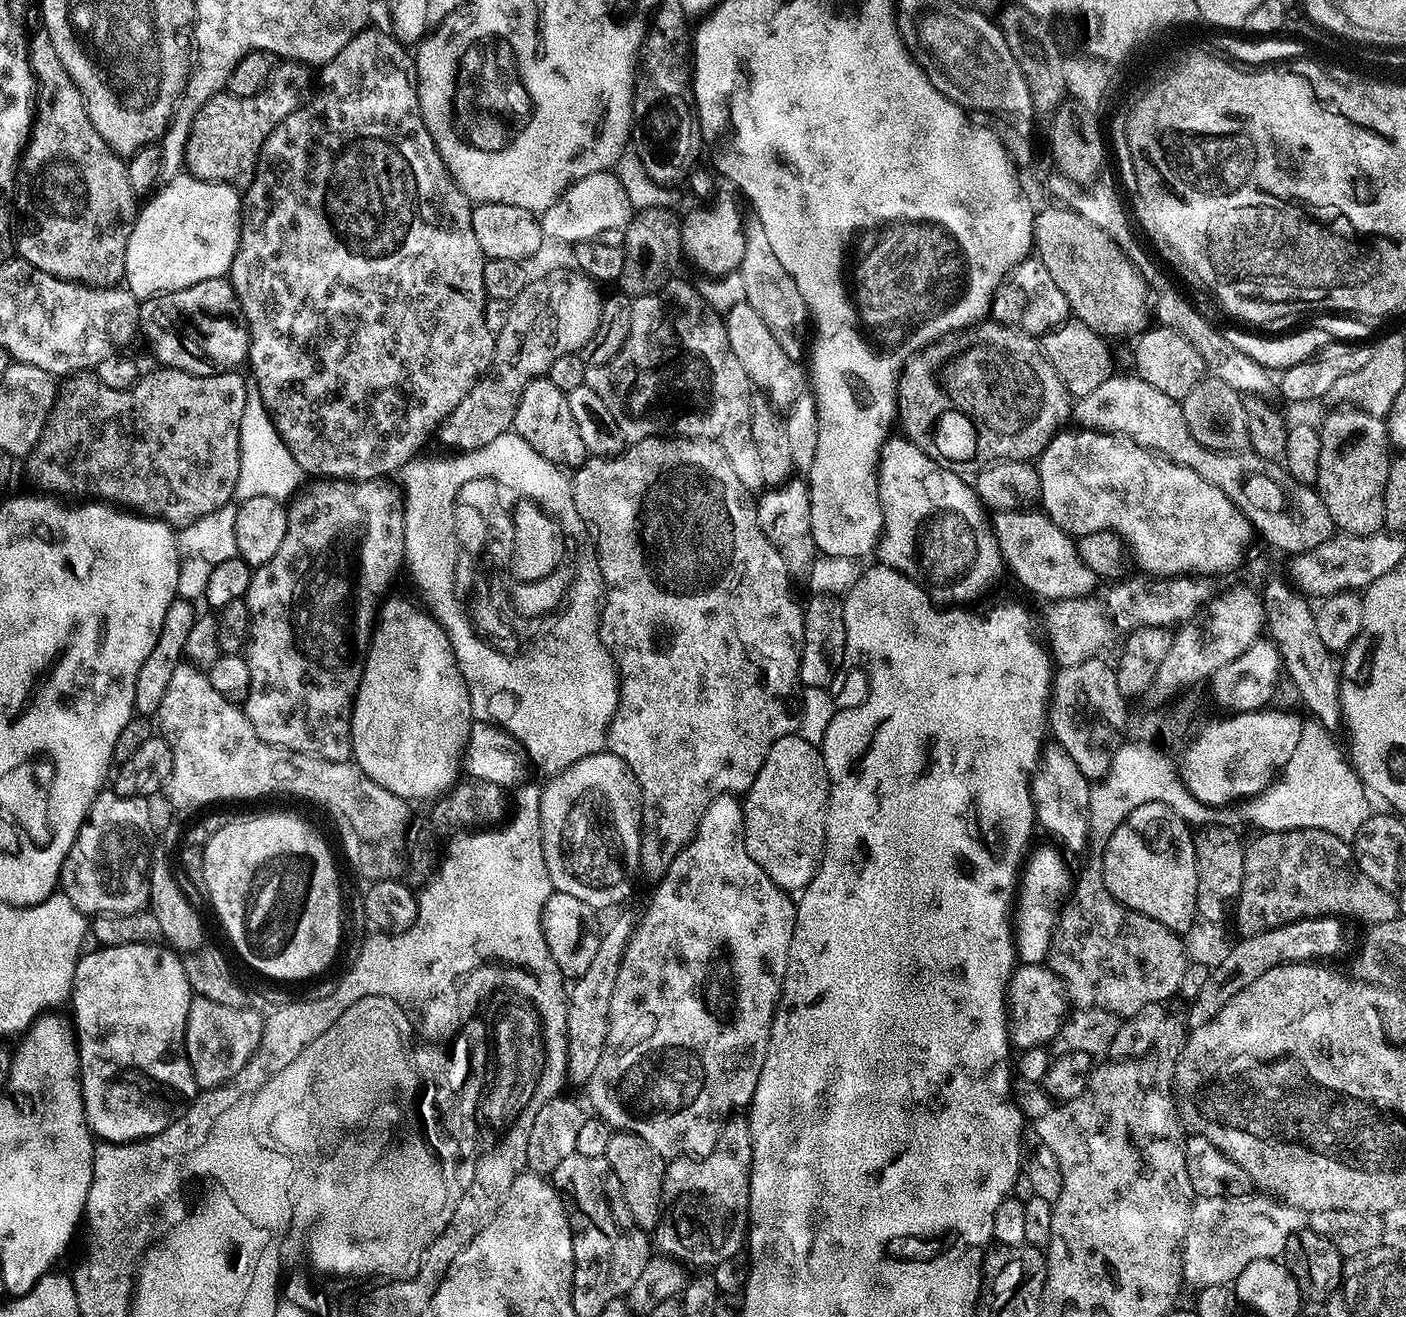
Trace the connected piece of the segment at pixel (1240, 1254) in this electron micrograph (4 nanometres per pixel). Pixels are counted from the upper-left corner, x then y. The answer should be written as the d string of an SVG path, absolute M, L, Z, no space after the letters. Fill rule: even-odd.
M1253 1194L1242 1198L1206 1198L1201 1196L1193 1203L1192 1213L1188 1219L1188 1232L1182 1243L1180 1271L1183 1279L1187 1283L1189 1280L1190 1283L1196 1284L1197 1289L1219 1284L1235 1285L1238 1274L1242 1274L1242 1270L1246 1270L1246 1266L1250 1266L1250 1262L1254 1262L1258 1258L1274 1260L1283 1257L1286 1242L1290 1242L1290 1234L1305 1228L1308 1217L1309 1213L1267 1194Z

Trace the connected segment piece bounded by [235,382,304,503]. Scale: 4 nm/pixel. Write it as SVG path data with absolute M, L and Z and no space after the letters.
M254 382L246 383L246 410L242 410L240 423L240 465L235 499L274 498L280 503L288 502L301 487L303 478L304 473L295 462L294 454L290 454L286 442L282 442L274 422L264 409L258 386Z

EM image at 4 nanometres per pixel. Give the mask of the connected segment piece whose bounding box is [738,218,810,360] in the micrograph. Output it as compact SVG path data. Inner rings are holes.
M752 218L744 225L744 241L746 250L740 263L738 274L745 280L747 303L752 305L754 310L770 326L774 338L778 338L778 346L790 354L790 358L800 360L805 355L806 344L804 348L804 323L809 323L808 303L800 292L796 280L778 262L774 254L774 246L770 246L770 237L766 235L766 230L762 222Z

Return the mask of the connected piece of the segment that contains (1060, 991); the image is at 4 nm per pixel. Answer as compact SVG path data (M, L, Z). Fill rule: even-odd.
M1021 963L1008 982L1006 1007L1008 1009L1009 1041L1020 1050L1044 1046L1055 1041L1057 1034L1060 1033L1060 1025L1066 1019L1064 1007L1069 1007L1069 1004L1070 1001L1059 974L1052 972L1044 964Z

